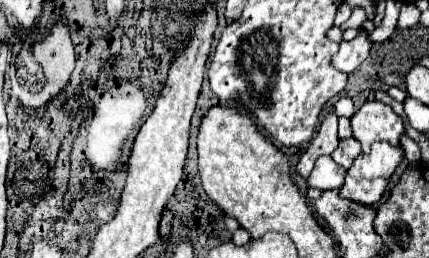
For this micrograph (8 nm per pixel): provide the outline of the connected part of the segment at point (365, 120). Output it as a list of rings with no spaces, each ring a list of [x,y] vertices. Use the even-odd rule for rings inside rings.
[[[381,101],[363,103],[363,107],[351,117],[351,127],[363,153],[367,153],[375,141],[399,145],[399,139],[405,133],[403,117]]]

